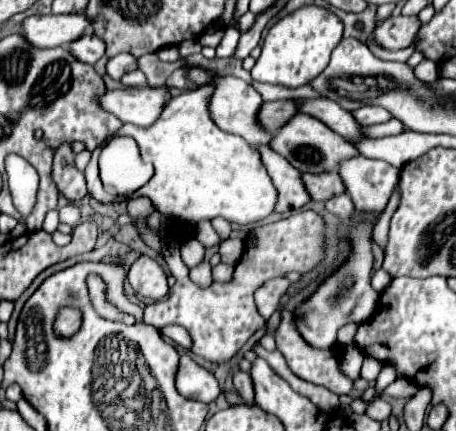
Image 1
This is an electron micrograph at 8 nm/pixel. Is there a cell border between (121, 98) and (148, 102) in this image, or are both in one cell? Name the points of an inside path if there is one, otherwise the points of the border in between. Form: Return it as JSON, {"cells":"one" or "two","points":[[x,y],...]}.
{"cells":"one","points":[[135,100]]}

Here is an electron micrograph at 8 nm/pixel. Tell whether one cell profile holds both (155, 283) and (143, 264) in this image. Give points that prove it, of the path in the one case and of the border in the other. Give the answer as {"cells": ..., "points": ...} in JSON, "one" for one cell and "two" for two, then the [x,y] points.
{"cells":"one","points":[[145,274]]}

